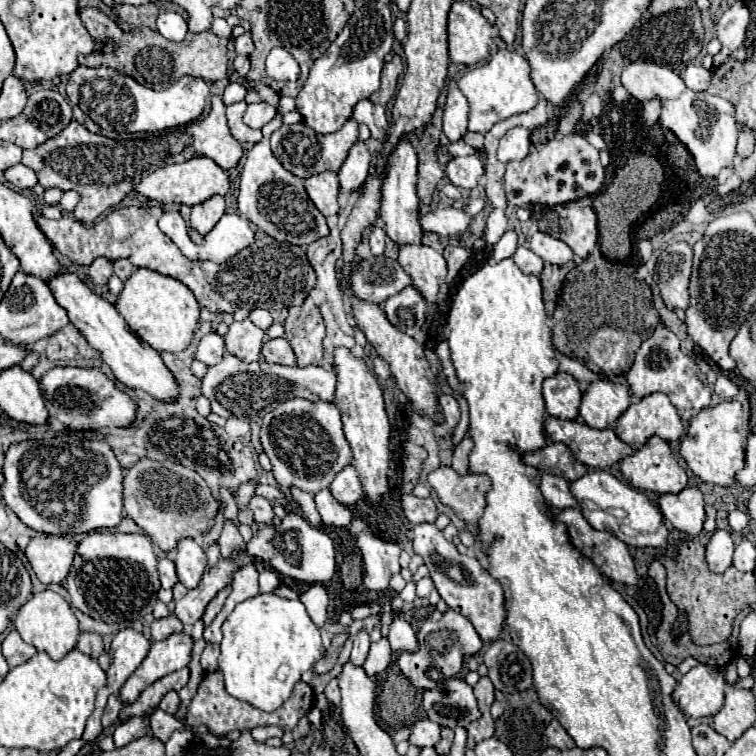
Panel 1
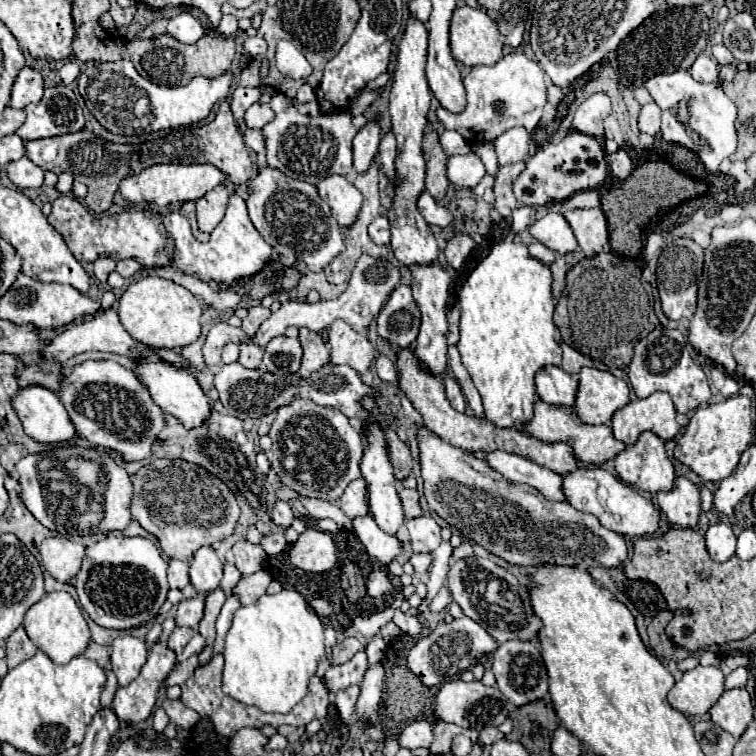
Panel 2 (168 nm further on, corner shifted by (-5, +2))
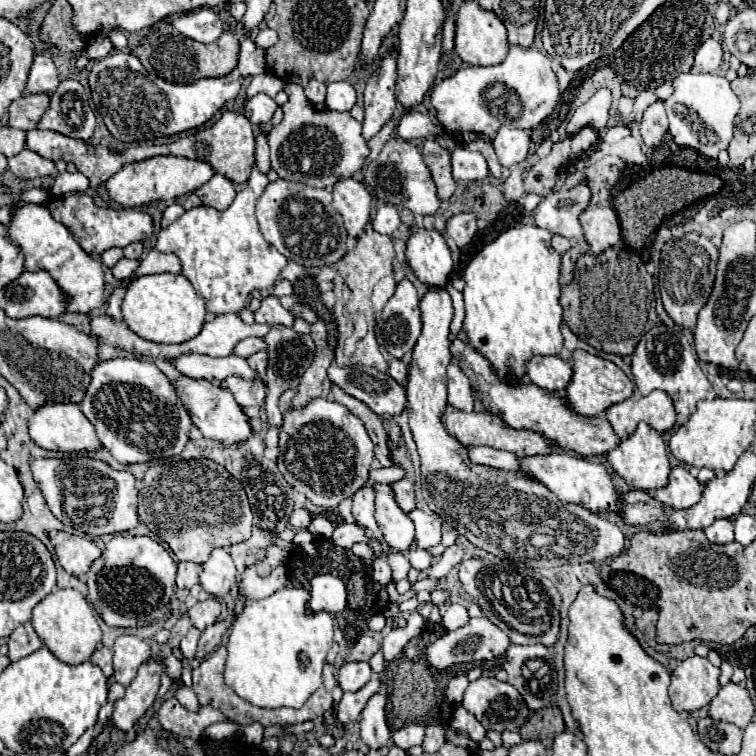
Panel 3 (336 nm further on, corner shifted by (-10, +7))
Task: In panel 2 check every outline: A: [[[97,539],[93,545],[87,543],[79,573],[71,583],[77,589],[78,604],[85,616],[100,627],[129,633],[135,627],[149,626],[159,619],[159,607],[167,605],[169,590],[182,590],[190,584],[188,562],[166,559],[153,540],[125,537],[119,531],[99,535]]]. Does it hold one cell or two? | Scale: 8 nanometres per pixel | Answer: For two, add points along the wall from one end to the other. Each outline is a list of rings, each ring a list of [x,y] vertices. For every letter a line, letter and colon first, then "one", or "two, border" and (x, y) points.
A: two, border (168, 559), (167, 583), (170, 588)

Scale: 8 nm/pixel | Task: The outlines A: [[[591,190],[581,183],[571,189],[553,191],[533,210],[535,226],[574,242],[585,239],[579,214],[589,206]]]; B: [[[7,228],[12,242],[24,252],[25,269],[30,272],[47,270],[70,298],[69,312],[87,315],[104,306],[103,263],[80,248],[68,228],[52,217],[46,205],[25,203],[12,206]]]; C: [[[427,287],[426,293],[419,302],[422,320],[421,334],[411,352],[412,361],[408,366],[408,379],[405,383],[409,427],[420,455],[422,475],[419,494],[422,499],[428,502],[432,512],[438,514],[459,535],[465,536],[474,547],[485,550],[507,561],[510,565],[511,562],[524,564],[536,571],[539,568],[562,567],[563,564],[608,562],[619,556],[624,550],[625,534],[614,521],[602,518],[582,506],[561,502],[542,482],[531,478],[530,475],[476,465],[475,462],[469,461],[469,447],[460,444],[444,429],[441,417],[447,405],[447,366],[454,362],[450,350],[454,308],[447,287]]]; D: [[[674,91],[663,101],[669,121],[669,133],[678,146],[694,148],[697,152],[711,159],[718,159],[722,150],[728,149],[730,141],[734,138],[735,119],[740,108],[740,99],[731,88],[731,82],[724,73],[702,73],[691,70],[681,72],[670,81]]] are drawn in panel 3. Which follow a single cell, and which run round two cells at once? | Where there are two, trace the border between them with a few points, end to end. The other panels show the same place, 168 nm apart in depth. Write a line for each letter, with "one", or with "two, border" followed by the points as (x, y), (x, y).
A: one
B: one
C: one
D: one

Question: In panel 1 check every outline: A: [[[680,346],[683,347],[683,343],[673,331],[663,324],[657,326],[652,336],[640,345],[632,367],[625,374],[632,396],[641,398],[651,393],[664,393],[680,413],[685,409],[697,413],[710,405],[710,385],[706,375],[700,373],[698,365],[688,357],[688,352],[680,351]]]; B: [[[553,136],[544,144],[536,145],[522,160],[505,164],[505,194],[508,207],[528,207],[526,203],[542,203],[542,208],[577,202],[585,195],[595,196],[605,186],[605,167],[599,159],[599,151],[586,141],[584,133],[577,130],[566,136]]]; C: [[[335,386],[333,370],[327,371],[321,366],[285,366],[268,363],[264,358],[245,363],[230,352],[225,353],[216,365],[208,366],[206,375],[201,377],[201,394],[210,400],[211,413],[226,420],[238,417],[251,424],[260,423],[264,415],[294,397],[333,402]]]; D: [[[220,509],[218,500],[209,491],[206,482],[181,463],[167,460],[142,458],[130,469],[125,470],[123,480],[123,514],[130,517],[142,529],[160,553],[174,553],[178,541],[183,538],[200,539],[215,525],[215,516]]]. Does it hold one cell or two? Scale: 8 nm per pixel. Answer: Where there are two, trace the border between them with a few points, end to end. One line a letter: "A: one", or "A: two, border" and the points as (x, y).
A: one
B: one
C: one
D: one

